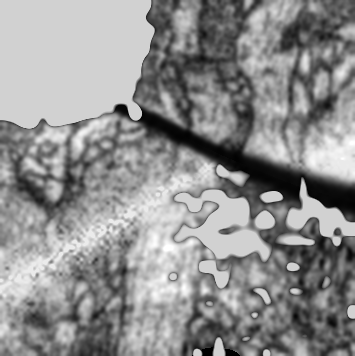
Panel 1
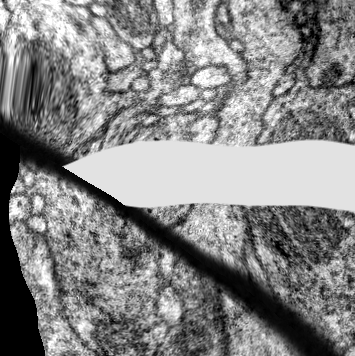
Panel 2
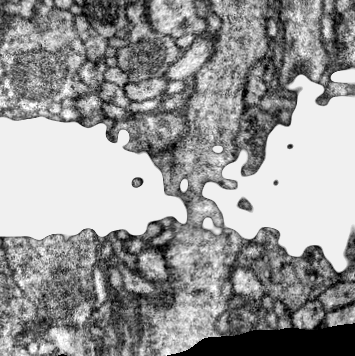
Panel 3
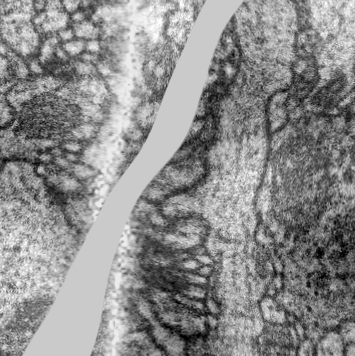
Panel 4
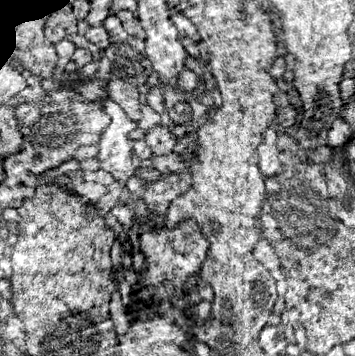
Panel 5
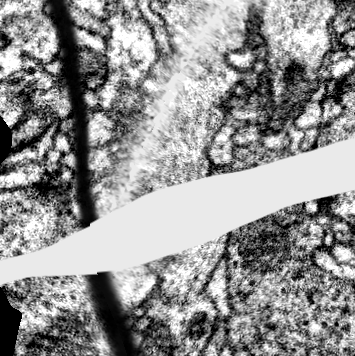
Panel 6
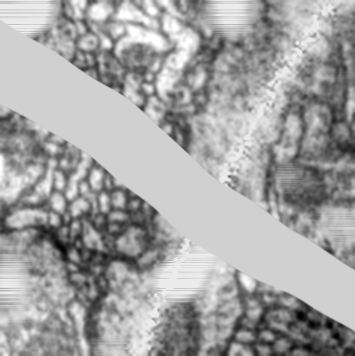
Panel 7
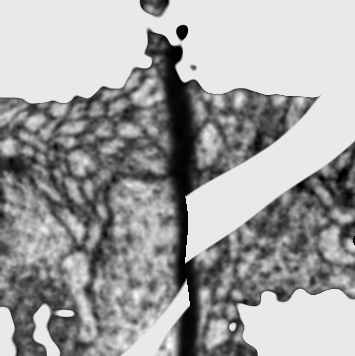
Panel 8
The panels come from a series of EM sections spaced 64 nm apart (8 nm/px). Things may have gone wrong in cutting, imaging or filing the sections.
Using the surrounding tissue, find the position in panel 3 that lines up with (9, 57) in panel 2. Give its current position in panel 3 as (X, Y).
(7, 54)

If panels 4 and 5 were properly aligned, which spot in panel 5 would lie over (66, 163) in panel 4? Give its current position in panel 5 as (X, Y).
(91, 174)

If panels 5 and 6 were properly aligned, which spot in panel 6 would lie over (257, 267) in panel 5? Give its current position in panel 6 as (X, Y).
(201, 298)

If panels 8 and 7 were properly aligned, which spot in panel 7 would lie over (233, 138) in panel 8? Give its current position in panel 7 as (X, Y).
(311, 131)

